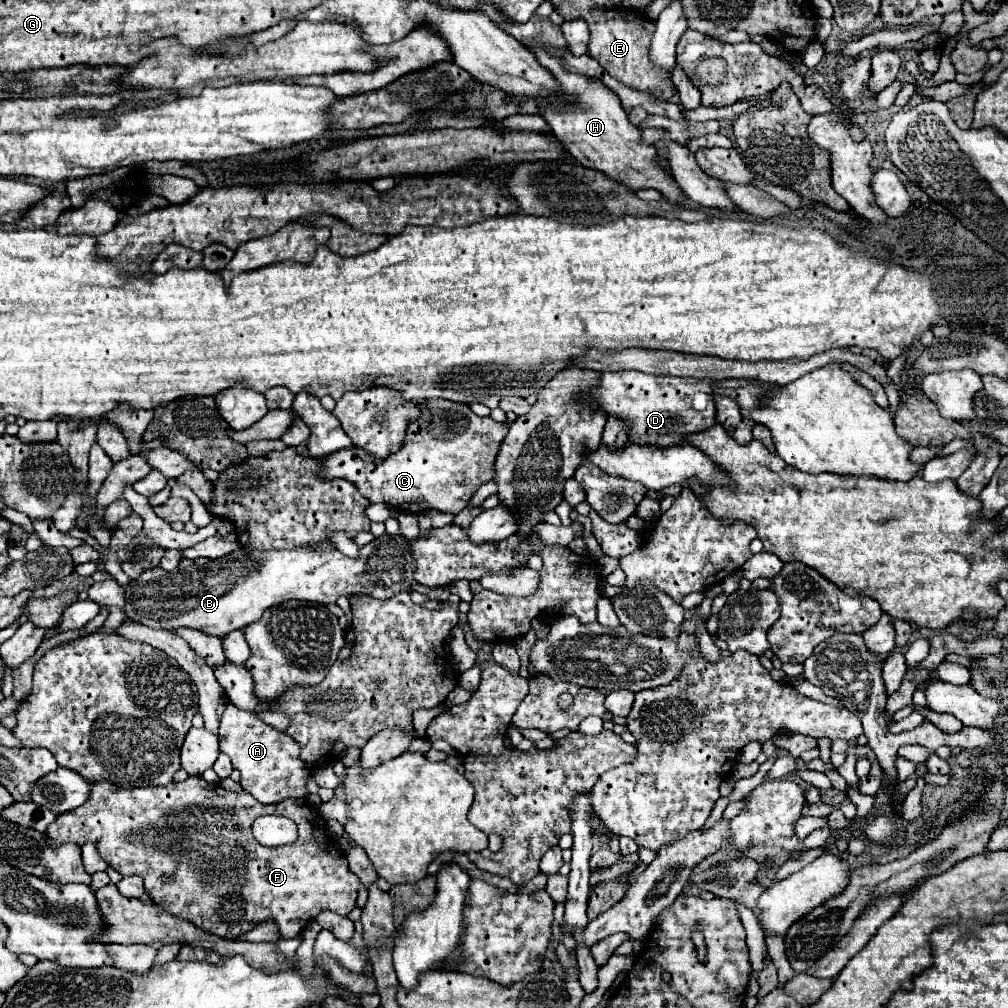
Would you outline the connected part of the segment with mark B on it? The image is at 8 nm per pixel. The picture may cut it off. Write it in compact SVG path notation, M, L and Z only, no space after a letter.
M382 535L372 543L360 547L360 559L350 559L342 555L328 543L316 549L300 547L292 551L238 551L204 565L180 563L174 571L164 571L162 567L148 567L126 585L126 615L128 619L154 627L154 629L178 629L190 627L206 635L224 637L234 629L244 629L258 621L268 607L274 607L288 599L304 599L316 603L334 603L340 595L350 597L356 593L366 593L376 599L388 599L402 591L410 591L414 585L414 561L410 559L408 541L402 535Z

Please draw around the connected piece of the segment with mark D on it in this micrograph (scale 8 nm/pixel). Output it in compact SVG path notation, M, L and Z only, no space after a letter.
M606 371L602 373L598 389L588 397L588 403L598 407L602 405L608 415L630 421L630 443L654 443L658 447L668 447L678 445L686 435L704 431L716 423L713 389L714 381L708 379L682 379L640 371Z

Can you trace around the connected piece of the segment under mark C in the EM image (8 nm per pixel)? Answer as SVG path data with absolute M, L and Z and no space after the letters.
M428 399L422 405L422 415L408 423L408 431L402 441L402 447L394 455L390 455L382 463L374 463L374 457L370 453L358 447L348 447L342 451L334 451L334 455L326 455L324 459L318 459L320 463L318 475L322 479L346 479L354 483L370 503L386 503L396 511L422 513L426 509L436 509L456 515L468 505L468 501L482 483L494 479L496 455L500 451L506 433L508 433L506 425L496 423L490 417L478 417L464 403L452 403L446 399Z

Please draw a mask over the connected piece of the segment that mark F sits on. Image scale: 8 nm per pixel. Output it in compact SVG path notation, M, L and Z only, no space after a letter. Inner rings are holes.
M188 777L184 783L170 783L166 787L122 789L110 783L94 783L90 787L90 799L74 811L58 815L56 821L48 825L46 837L56 843L94 843L100 857L114 871L120 875L140 875L144 879L146 893L152 895L154 903L178 917L190 919L200 929L224 939L236 939L258 923L274 919L282 937L292 939L298 937L306 921L314 921L320 911L328 909L346 917L356 907L360 879L350 871L348 861L342 857L338 845L332 839L328 843L326 825L322 823L320 813L308 805L306 799L286 799L286 803L278 803L278 807L262 807L262 803L258 803L246 791L232 793L218 783L206 783L202 777ZM270 813L288 813L288 819L298 825L298 839L294 843L282 847L258 845L252 835L252 823L260 815ZM220 839L234 841L230 847L220 847ZM164 875L168 881L162 879Z

